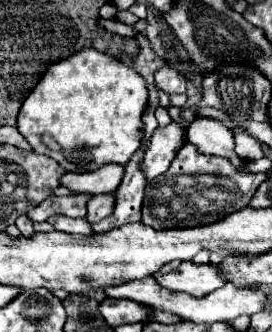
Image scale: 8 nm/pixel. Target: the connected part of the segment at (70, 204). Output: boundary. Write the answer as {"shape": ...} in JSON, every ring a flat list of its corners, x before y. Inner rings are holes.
{"shape":[[75,194,71,197,53,197,43,201,41,205,33,207,27,217,33,223,47,221,51,215,65,215,65,217,85,217,85,203,87,194]]}

